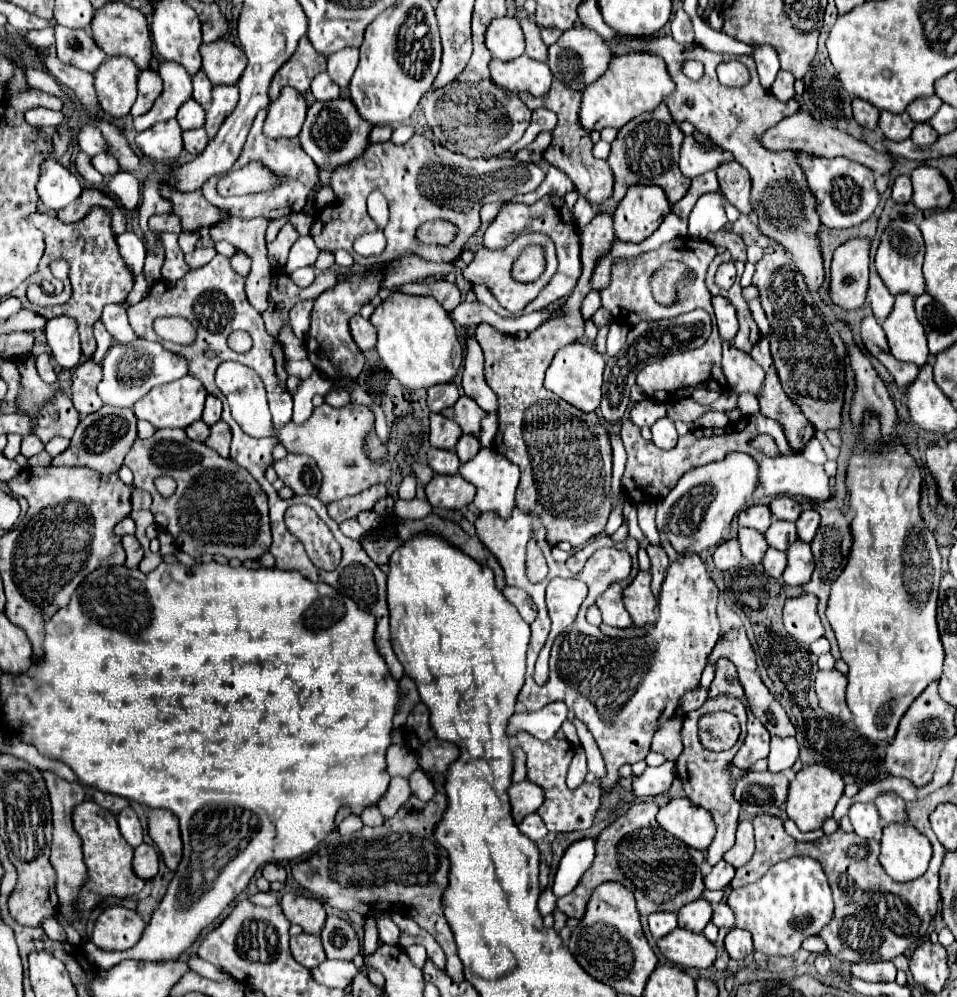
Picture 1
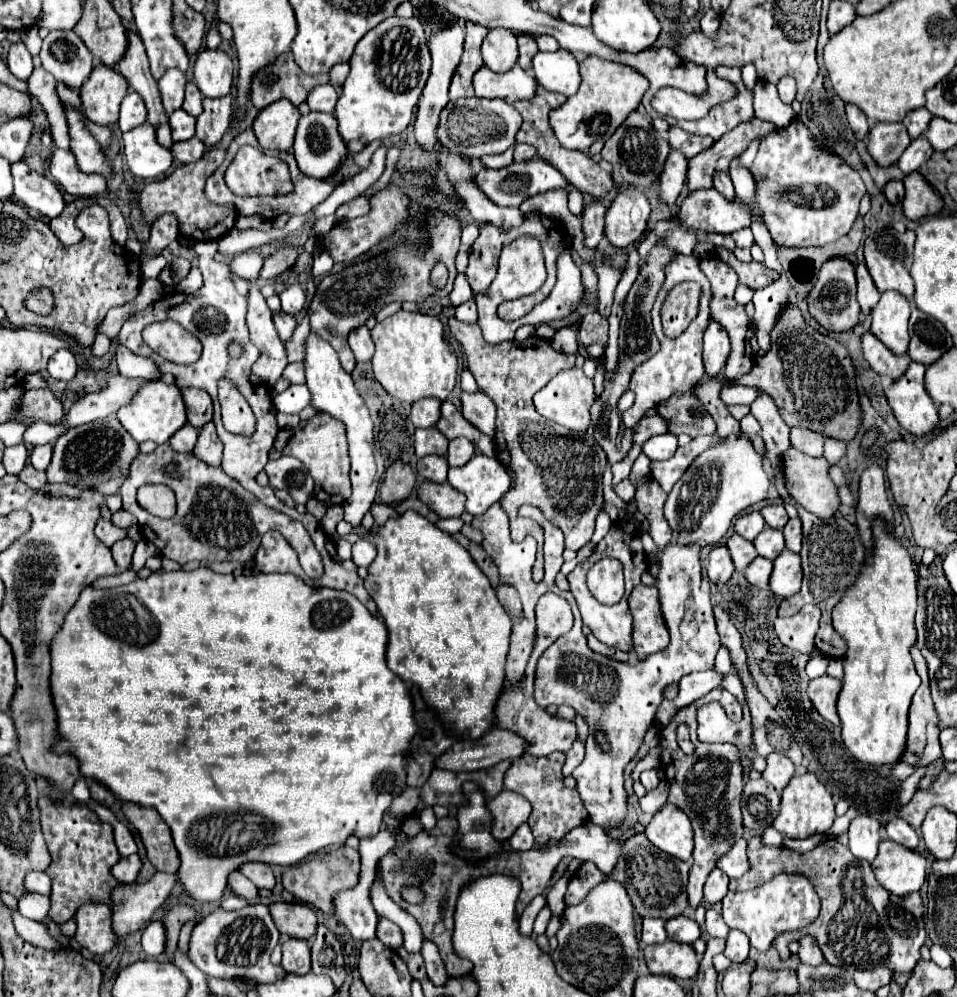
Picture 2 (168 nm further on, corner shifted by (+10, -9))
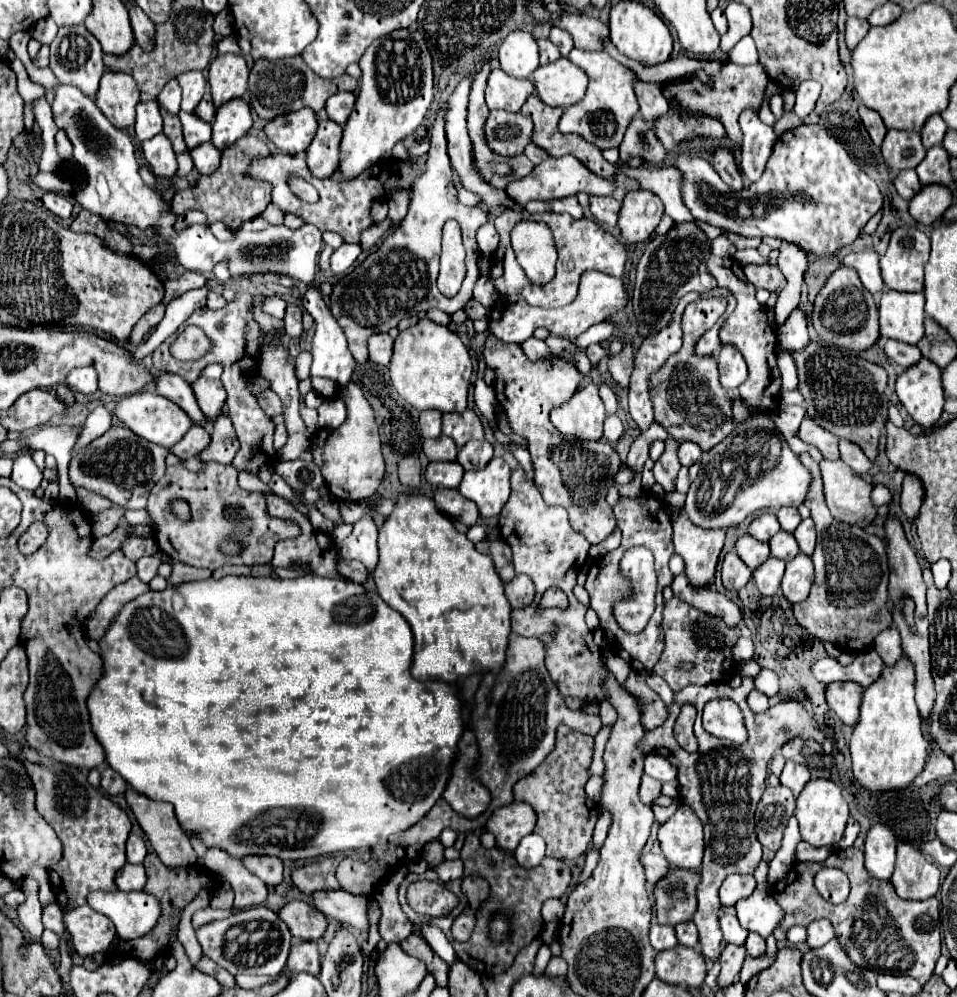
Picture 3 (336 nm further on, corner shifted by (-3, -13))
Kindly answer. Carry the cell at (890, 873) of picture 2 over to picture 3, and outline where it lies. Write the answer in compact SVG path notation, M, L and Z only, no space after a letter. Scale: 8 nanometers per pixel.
M900 843L892 885L902 899L922 901L934 897L940 887L940 869L930 863L914 845Z

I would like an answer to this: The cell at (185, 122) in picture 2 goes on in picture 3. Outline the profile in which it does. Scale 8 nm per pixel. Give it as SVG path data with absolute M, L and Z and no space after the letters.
M180 111L178 117L180 117L182 127L184 127L184 141L186 141L188 149L194 149L196 145L210 141L210 133L212 133L210 123L202 121L194 113L186 113L186 111Z

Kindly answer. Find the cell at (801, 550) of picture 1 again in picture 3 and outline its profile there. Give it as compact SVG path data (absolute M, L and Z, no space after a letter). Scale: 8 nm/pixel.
M798 553L792 561L786 563L786 573L782 579L782 593L790 603L800 603L810 595L814 581L812 559L804 553Z

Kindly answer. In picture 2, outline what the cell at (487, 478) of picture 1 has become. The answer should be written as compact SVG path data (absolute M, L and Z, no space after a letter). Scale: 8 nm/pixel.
M475 453L469 463L449 469L447 483L465 493L467 513L483 515L509 491L511 477L495 457Z

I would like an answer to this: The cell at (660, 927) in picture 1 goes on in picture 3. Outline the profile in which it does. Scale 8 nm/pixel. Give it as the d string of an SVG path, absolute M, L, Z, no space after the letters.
M654 923L654 925L650 927L650 945L652 945L656 951L674 949L674 947L678 945L674 927L668 927L668 925L658 925L658 923Z

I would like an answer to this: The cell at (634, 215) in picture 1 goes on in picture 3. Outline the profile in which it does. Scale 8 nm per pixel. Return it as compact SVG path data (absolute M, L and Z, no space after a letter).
M644 189L626 193L618 215L618 227L624 241L626 243L646 241L654 233L662 215L664 207L658 195Z

